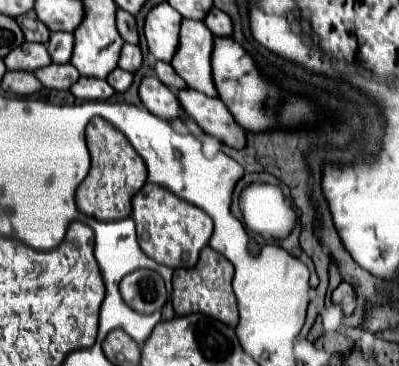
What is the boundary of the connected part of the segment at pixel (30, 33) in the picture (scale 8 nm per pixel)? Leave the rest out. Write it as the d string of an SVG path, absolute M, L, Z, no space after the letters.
M18 16L18 18L16 18L18 24L20 24L22 30L24 30L26 40L28 40L28 42L48 44L48 40L50 40L50 30L46 28L46 24L42 24L40 20L34 20L36 24L34 24L34 26L28 26L28 24L26 24L26 18L28 18L28 16Z

